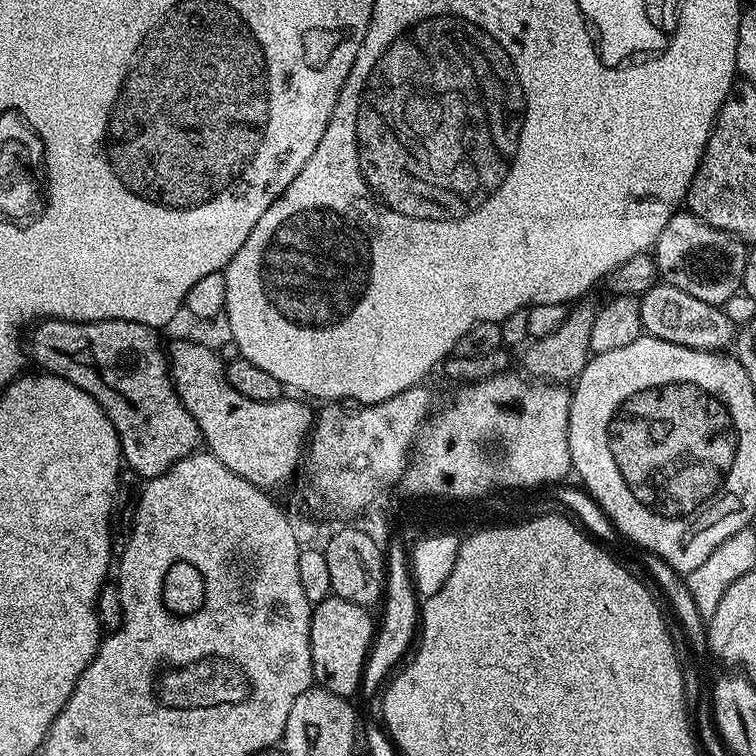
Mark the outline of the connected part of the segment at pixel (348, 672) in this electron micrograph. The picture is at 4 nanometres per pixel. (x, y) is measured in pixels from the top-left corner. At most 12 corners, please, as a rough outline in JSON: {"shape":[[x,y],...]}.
{"shape":[[331,595],[310,622],[312,678],[360,692],[372,650],[369,609]]}

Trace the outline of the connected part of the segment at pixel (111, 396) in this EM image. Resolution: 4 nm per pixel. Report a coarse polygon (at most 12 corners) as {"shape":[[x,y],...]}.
{"shape":[[45,318],[30,356],[86,390],[150,481],[201,447],[157,329]]}

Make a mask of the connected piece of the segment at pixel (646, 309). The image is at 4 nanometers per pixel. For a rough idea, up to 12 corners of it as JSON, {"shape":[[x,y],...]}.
{"shape":[[657,282],[639,297],[647,335],[704,352],[733,343],[723,307]]}

